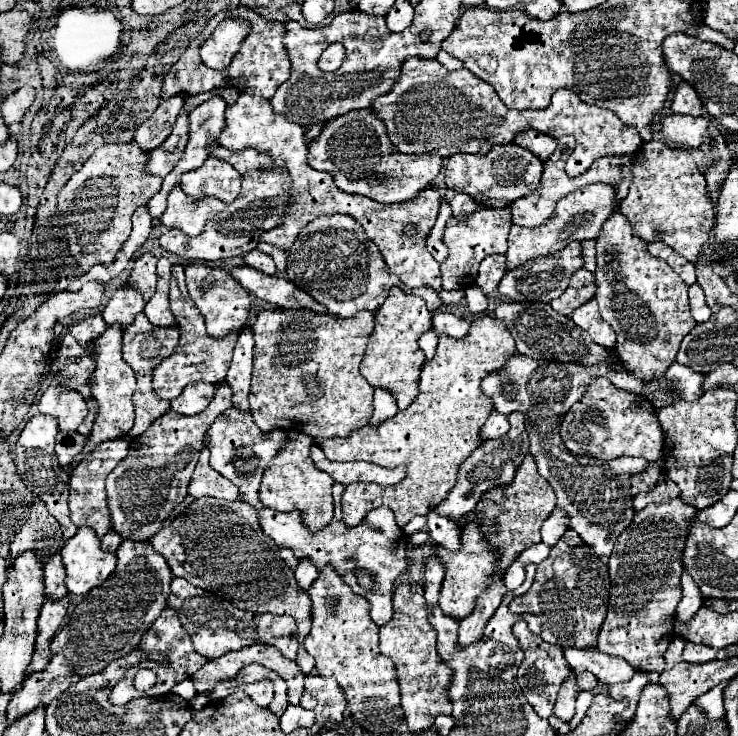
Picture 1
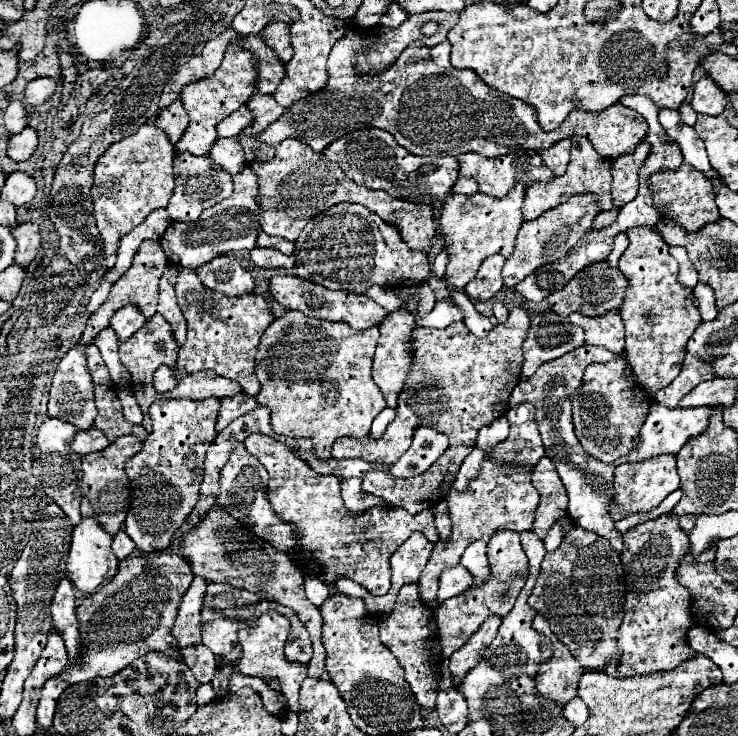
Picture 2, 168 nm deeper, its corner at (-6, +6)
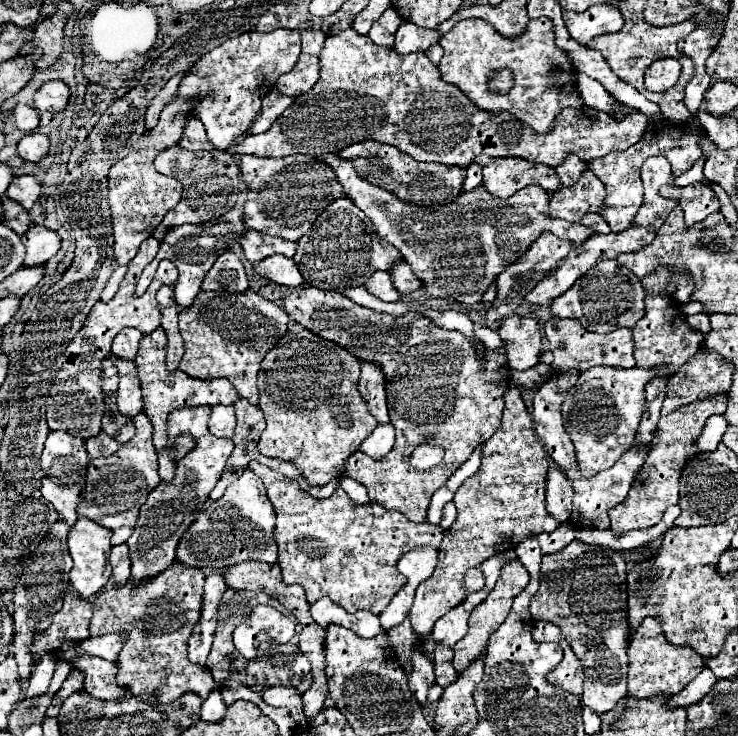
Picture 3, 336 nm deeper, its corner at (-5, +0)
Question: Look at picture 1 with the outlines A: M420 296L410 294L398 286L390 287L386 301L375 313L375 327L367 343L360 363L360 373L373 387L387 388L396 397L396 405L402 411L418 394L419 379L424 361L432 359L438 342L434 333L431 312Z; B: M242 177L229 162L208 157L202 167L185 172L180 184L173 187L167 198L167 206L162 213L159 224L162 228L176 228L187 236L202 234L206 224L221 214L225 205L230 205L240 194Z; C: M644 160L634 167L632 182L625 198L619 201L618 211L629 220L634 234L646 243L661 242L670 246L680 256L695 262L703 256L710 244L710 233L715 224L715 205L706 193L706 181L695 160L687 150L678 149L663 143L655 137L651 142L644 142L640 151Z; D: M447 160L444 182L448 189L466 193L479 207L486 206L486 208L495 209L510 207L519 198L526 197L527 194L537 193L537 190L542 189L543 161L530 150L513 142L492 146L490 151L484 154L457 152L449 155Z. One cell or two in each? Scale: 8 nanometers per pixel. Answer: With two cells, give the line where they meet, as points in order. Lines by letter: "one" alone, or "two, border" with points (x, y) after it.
A: two, border (432, 329), (427, 331), (418, 340), (419, 348), (425, 360)
B: two, border (179, 184), (179, 187), (195, 200), (205, 196), (212, 196), (225, 204)
C: one
D: one

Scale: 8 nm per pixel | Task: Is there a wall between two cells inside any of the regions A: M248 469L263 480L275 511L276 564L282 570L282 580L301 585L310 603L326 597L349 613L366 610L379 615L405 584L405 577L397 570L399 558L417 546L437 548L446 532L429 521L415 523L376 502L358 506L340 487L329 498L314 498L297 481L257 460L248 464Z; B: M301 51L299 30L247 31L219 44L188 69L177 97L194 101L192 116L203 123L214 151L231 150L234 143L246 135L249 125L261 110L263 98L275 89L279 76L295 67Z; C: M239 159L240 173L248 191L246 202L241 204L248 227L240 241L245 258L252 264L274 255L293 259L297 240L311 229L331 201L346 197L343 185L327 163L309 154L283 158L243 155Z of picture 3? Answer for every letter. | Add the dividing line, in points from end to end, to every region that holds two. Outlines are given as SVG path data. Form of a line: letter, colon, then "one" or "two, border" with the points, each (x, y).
A: one
B: one
C: two, border (248, 228), (256, 229), (263, 234), (278, 236), (296, 242)

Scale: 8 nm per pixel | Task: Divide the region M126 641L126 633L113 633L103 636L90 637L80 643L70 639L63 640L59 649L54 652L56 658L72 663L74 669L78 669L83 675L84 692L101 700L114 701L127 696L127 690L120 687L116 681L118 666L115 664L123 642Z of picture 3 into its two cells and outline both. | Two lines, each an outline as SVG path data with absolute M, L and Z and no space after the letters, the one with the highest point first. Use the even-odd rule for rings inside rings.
M125 632L90 637L79 643L78 653L93 654L93 656L104 658L108 662L116 662L124 641L126 641Z
M70 639L63 640L59 649L54 652L56 658L72 663L83 675L84 692L101 700L114 701L127 696L127 690L116 681L118 666L93 654L79 654L79 643Z

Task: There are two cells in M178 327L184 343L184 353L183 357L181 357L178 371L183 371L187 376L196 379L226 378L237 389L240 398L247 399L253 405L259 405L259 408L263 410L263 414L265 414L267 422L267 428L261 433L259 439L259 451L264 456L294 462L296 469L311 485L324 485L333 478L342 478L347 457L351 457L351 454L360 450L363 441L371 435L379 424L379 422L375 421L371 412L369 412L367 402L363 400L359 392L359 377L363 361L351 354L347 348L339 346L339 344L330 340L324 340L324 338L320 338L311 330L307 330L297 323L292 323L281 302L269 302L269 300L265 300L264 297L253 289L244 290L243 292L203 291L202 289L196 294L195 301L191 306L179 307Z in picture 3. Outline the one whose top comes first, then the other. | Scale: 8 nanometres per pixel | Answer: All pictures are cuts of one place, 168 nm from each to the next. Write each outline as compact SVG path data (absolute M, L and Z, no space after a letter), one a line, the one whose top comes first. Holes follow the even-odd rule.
M253 289L243 292L199 291L191 306L179 307L178 327L183 337L184 353L178 371L196 379L226 378L237 389L240 398L258 405L260 396L256 385L261 361L287 332L290 318L281 302L265 300Z
M290 322L284 336L265 354L257 376L256 385L260 396L258 405L267 422L267 428L259 439L259 451L264 456L294 462L296 469L311 485L324 485L333 478L342 478L347 457L360 450L363 441L379 424L359 392L362 364L363 361L347 348Z

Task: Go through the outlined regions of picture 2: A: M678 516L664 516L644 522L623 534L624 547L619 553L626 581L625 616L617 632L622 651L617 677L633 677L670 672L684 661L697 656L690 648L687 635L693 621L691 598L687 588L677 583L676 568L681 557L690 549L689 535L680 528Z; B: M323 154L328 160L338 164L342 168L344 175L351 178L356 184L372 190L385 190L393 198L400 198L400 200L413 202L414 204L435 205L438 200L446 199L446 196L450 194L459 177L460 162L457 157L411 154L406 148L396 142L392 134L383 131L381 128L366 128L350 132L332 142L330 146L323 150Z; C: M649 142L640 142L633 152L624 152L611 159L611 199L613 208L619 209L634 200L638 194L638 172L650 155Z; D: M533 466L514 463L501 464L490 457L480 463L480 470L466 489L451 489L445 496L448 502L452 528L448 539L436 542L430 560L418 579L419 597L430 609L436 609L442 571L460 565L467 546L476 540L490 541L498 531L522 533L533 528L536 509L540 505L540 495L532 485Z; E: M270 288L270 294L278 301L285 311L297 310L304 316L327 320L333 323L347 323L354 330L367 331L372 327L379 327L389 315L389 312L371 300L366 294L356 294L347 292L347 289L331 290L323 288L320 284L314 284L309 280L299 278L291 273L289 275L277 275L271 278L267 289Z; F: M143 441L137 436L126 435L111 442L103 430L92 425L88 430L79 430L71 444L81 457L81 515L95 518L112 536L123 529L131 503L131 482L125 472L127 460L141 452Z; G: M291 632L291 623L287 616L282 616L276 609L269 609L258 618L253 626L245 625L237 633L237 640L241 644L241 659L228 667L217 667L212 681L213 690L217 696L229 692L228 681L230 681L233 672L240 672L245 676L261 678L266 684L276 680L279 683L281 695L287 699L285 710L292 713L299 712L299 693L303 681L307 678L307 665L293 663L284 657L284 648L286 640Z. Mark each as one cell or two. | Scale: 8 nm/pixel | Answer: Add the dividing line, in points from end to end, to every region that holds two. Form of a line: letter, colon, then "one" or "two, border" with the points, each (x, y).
A: one
B: one
C: one
D: one
E: one
F: two, border (111, 443), (103, 449), (91, 451), (81, 457)
G: one

